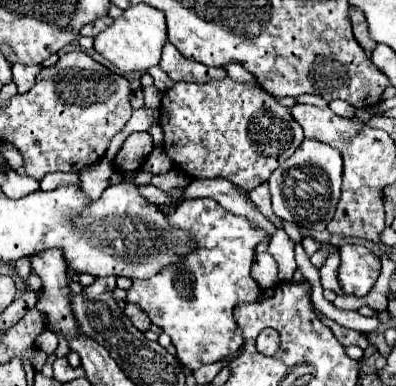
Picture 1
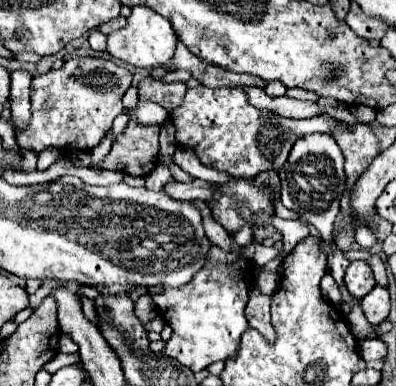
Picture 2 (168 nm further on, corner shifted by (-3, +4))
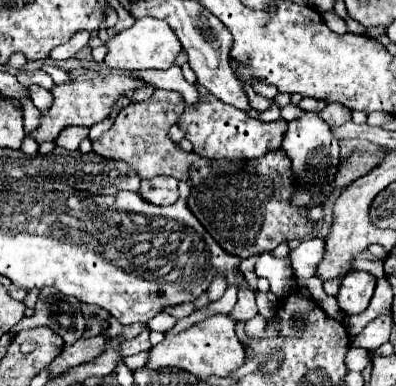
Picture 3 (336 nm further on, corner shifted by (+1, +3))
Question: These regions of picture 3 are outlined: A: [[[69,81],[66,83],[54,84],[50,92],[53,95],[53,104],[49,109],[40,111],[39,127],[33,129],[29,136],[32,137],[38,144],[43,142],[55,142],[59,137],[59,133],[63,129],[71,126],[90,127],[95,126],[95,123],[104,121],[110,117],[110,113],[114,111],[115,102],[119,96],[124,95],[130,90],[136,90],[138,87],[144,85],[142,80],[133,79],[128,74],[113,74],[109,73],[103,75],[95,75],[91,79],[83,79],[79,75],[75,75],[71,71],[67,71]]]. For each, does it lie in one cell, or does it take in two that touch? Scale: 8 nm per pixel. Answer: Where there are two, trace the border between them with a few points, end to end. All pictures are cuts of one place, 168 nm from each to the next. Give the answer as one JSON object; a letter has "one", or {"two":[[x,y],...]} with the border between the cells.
{"A":"one"}

